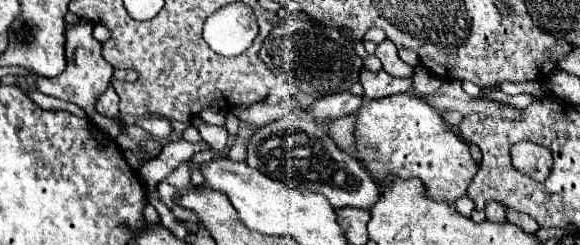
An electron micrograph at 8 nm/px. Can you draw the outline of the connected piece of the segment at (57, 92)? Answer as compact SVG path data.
M81 18L77 24L69 24L65 30L65 40L67 40L65 42L65 58L67 58L65 72L57 78L38 77L37 90L47 96L55 96L55 98L61 98L61 100L67 100L67 102L81 106L103 132L107 132L111 138L117 138L119 124L109 122L107 118L99 118L99 114L95 112L95 100L99 94L103 94L109 88L111 76L113 76L113 66L103 58L101 42L97 42L93 38L93 24L85 18Z

